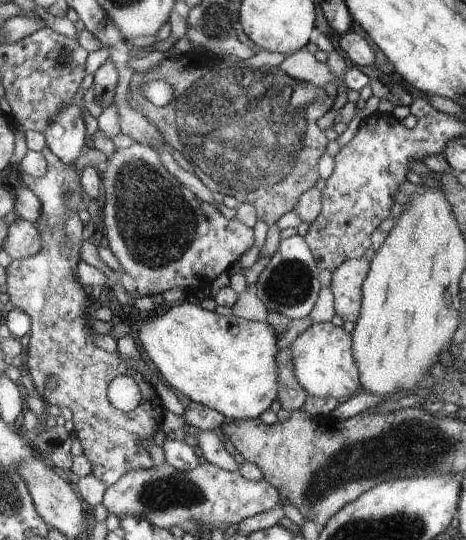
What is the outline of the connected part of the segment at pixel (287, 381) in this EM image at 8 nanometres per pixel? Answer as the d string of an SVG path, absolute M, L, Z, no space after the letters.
M282 348L277 354L280 380L280 398L278 401L283 409L294 412L304 409L308 393L295 377L292 359L292 351L289 348Z

